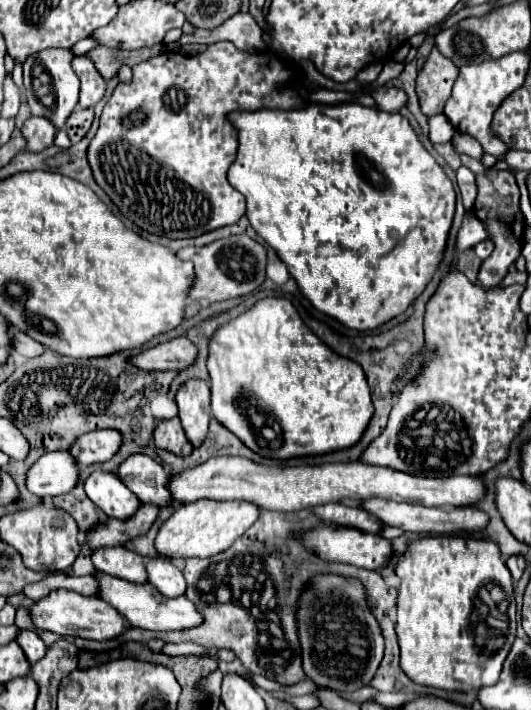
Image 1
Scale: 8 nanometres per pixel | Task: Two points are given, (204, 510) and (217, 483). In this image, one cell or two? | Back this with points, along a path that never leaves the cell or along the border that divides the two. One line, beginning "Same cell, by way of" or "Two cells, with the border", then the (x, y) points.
Two cells, with the border (181, 504), (187, 504), (190, 502), (200, 501), (203, 499), (211, 501), (237, 500), (251, 502), (252, 504), (259, 506), (261, 509)

